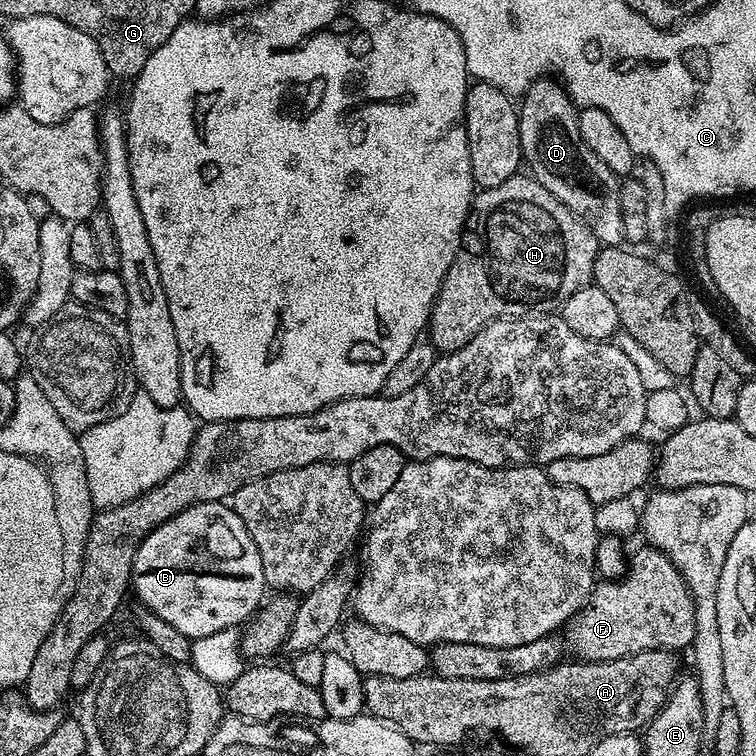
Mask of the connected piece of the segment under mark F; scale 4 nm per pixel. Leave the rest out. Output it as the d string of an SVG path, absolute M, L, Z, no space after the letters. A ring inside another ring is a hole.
M643 546L629 555L623 576L619 580L601 579L593 587L588 603L568 621L566 648L577 661L601 661L622 658L623 656L649 652L650 650L681 650L691 645L696 637L696 619L690 590L680 571L670 562L670 558L657 548Z

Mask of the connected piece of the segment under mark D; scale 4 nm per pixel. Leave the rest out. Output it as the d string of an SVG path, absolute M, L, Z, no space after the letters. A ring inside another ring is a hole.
M541 78L522 93L518 104L520 113L520 154L527 171L562 206L566 206L581 222L593 232L604 246L616 246L624 240L622 230L621 181L586 146L580 133L580 113L556 78ZM553 79L553 80L552 80ZM524 100L524 101L523 101ZM529 168L529 169L528 169Z

